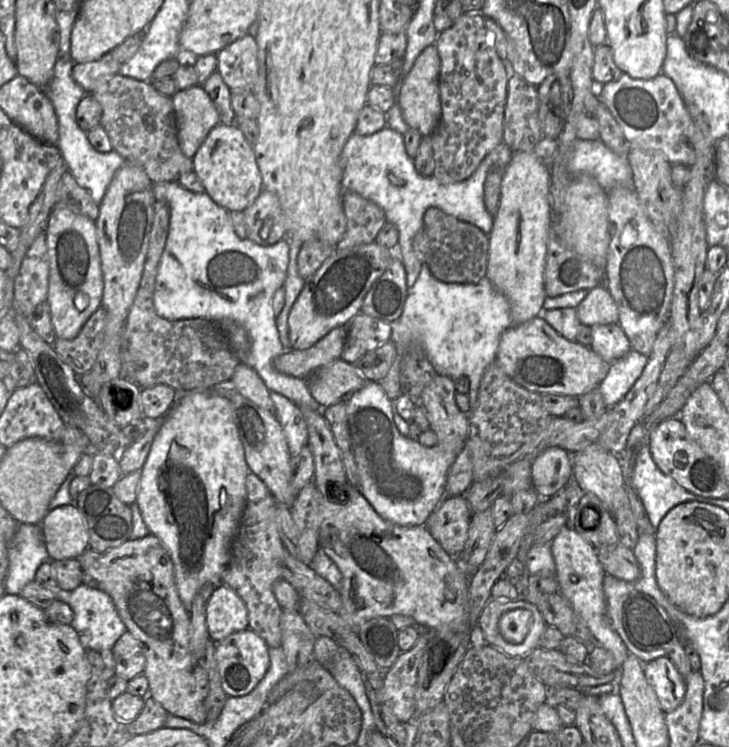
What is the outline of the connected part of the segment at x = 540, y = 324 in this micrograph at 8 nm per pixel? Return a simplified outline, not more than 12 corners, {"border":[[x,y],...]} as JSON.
{"border":[[540,316],[507,328],[495,360],[527,390],[575,397],[609,369]]}

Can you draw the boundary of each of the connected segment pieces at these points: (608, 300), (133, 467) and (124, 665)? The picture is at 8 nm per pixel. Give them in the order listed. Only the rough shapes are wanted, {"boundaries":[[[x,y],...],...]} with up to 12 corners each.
{"boundaries":[[[603,284],[575,310],[588,327],[618,324],[617,306]],[[162,419],[119,454],[123,475],[142,469]],[[126,631],[112,648],[115,675],[143,674],[145,657]]]}

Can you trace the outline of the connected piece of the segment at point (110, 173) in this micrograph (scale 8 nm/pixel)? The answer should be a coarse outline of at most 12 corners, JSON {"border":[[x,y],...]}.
{"border":[[87,133],[60,153],[78,184],[100,205],[126,160],[96,151]]}

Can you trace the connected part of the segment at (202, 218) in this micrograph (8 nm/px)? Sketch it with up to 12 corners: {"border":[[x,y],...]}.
{"border":[[178,182],[155,281],[171,321],[235,320],[268,390],[321,410],[286,351],[272,298],[289,239],[239,238],[226,209]]}

